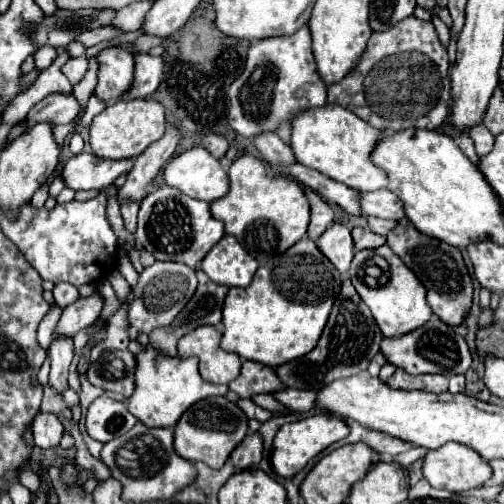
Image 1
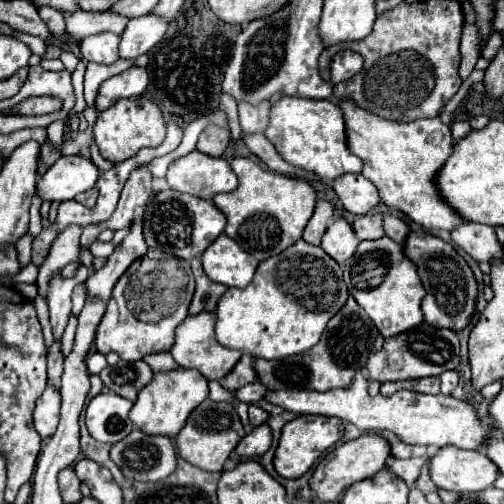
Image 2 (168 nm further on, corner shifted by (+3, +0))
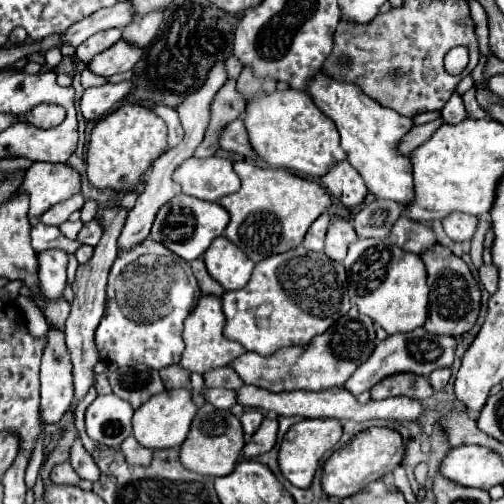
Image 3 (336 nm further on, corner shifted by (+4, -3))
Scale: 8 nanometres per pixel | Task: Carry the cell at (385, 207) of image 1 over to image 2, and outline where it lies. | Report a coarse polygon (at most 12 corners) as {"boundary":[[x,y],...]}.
{"boundary":[[362,174],[340,176],[334,192],[358,216],[380,202]]}

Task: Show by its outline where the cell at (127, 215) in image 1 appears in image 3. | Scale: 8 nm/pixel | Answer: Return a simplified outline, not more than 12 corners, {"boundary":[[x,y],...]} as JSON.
{"boundary":[[37,223],[31,231],[33,249],[73,253],[81,241],[67,239],[59,227]]}

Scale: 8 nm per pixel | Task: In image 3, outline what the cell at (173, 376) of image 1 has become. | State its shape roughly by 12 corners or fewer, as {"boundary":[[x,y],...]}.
{"boundary":[[191,391],[157,393],[135,411],[143,447],[179,447],[197,405]]}

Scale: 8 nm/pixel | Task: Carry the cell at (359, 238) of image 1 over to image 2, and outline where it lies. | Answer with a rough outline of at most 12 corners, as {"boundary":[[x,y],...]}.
{"boundary":[[370,212],[354,220],[360,240],[384,236],[386,212]]}

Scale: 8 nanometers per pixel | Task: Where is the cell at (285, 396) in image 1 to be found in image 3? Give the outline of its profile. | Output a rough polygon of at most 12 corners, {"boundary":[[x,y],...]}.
{"boundary":[[205,389],[205,401],[219,409],[237,405],[237,393],[229,389]]}

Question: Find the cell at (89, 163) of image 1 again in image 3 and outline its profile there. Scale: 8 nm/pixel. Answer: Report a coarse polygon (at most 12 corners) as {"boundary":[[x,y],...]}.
{"boundary":[[33,163],[21,185],[29,217],[81,193],[67,163]]}

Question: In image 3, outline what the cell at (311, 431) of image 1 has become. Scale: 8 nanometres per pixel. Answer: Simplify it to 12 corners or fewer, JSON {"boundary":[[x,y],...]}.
{"boundary":[[303,419],[279,449],[283,477],[307,489],[343,435],[339,419]]}

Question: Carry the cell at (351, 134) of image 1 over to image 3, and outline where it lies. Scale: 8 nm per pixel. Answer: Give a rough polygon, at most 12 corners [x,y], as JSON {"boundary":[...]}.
{"boundary":[[305,91],[247,103],[271,167],[323,177],[347,161],[335,123]]}

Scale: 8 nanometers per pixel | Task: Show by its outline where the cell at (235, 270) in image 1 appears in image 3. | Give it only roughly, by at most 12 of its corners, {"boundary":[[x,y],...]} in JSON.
{"boundary":[[223,235],[203,255],[225,291],[243,289],[255,263]]}

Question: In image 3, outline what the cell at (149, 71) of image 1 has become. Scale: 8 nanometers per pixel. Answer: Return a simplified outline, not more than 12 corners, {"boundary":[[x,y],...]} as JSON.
{"boundary":[[131,81],[85,89],[87,121],[107,115],[133,89]]}

